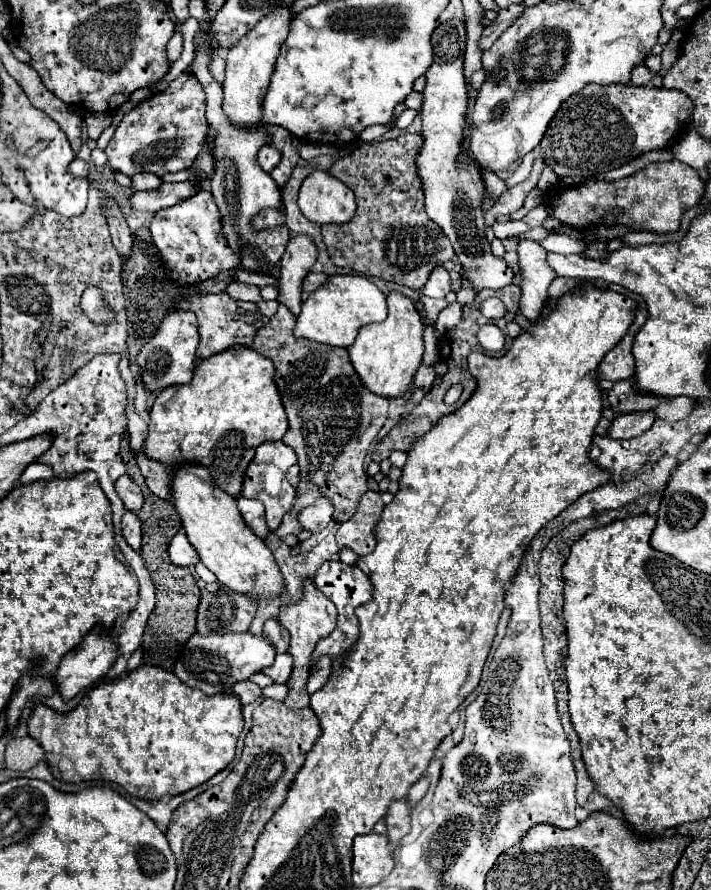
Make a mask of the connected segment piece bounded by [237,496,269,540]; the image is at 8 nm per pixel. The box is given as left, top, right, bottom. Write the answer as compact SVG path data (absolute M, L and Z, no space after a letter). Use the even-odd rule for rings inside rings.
M241 496L241 498L237 498L237 506L239 506L239 512L241 512L245 524L253 530L253 534L259 536L261 540L265 540L269 534L269 528L265 524L263 504L259 500L247 500Z

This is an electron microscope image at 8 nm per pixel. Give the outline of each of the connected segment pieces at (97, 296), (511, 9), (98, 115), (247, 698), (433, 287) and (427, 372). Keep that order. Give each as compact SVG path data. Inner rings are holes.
M89 288L85 290L83 298L81 298L81 308L85 310L85 314L89 316L91 322L97 322L97 324L107 324L113 320L113 312L109 310L109 306L105 304L101 292L97 292L95 288Z
M511 4L507 8L503 8L497 18L483 30L481 40L479 40L479 50L489 50L493 46L493 42L519 18L523 6L521 4Z
M88 112L85 116L85 128L91 140L97 140L107 126L111 126L111 116L107 112Z
M239 682L237 686L231 688L233 694L237 694L237 698L241 700L241 704L249 704L249 702L257 702L261 698L261 688L255 682Z
M437 266L431 272L431 276L429 276L429 280L427 280L425 288L423 288L423 294L431 296L431 298L445 298L447 292L449 292L449 288L451 288L451 284L449 284L449 272L443 266Z
M419 366L417 370L417 378L415 378L415 388L423 388L423 386L431 386L435 380L435 368L433 366Z

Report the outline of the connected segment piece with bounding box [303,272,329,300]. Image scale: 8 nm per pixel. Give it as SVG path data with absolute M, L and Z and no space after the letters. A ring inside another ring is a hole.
M309 272L307 274L307 278L305 278L305 282L303 282L303 300L305 298L309 298L309 294L313 292L313 290L317 290L319 286L323 286L325 282L327 282L327 274L323 274L323 272Z

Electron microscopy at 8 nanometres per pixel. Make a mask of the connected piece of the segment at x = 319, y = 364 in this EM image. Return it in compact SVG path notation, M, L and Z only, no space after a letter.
M279 306L277 314L257 330L251 344L251 348L275 364L275 384L289 420L283 442L295 450L301 468L301 482L295 486L295 506L275 530L279 538L287 534L297 536L301 532L297 514L321 496L331 500L335 522L345 522L357 512L361 496L369 490L363 460L369 444L387 420L389 406L387 398L377 398L361 386L361 378L353 370L345 348L297 340L293 338L293 324L295 316L285 306Z

